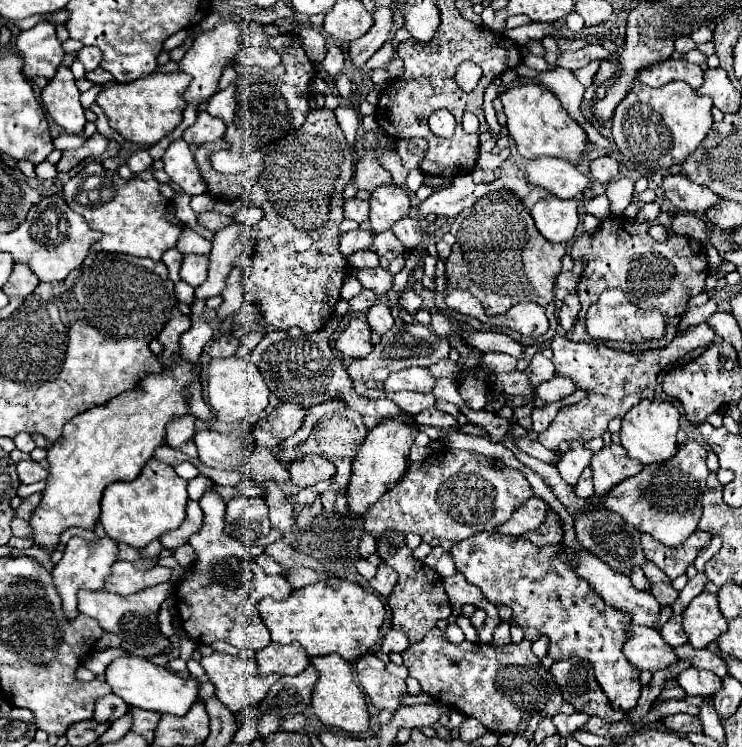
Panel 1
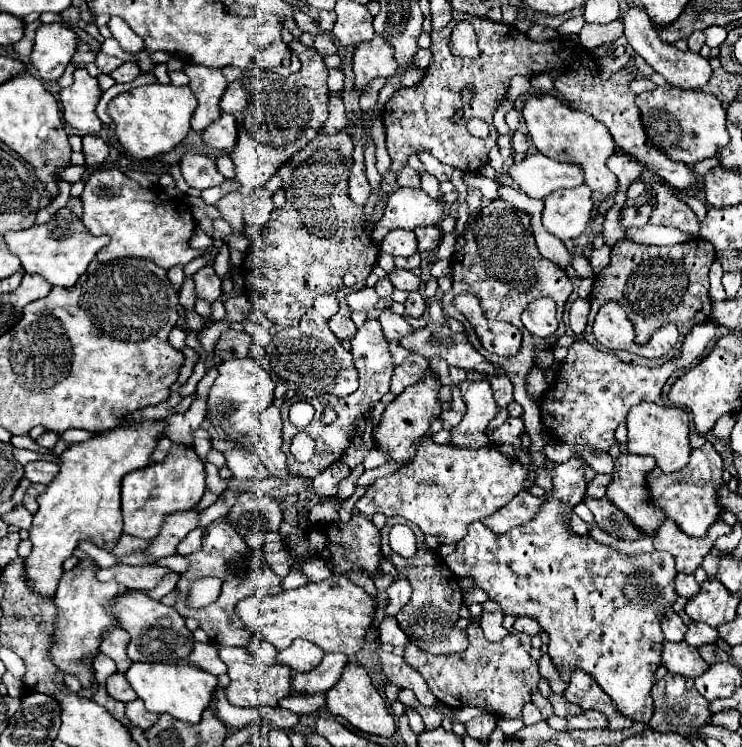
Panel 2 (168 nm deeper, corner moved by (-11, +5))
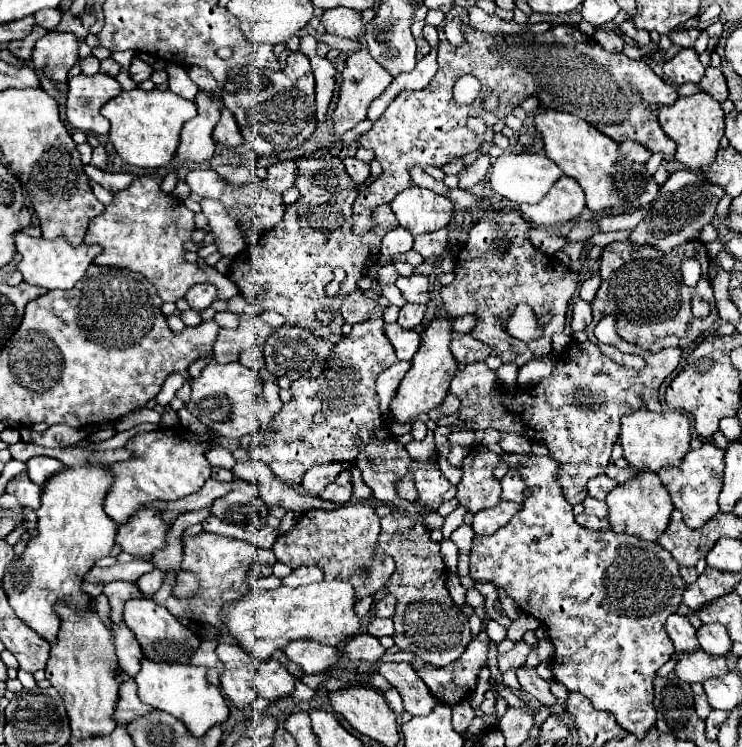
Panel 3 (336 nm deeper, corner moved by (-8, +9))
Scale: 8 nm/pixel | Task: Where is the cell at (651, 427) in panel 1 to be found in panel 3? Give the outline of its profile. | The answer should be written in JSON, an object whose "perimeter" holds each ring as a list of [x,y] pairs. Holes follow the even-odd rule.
{"perimeter":[[[636,411],[622,419],[620,445],[624,449],[624,459],[632,469],[640,471],[660,471],[666,465],[680,465],[682,457],[690,451],[690,421],[680,411]]]}

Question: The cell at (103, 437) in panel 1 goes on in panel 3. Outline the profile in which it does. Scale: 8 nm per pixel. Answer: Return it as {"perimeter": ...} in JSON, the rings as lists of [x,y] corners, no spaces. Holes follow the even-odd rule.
{"perimeter":[[[88,463],[84,467],[66,467],[64,471],[56,473],[46,485],[42,495],[42,505],[36,511],[38,515],[38,535],[30,537],[26,551],[14,559],[14,565],[6,565],[2,587],[8,595],[10,607],[16,611],[16,615],[32,627],[42,639],[48,643],[56,643],[58,631],[60,631],[60,617],[54,611],[54,605],[58,601],[66,601],[76,611],[88,611],[94,607],[94,601],[88,593],[82,591],[84,573],[94,567],[94,561],[100,557],[106,557],[110,549],[114,547],[116,537],[116,523],[104,513],[104,495],[108,493],[108,487],[112,483],[112,475],[106,467]]]}

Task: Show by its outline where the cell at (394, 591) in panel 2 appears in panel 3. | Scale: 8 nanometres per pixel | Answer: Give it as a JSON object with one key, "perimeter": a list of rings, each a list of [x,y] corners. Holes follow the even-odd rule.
{"perimeter":[[[386,595],[382,601],[376,603],[376,617],[392,617],[394,615],[394,603],[396,599],[392,595]]]}

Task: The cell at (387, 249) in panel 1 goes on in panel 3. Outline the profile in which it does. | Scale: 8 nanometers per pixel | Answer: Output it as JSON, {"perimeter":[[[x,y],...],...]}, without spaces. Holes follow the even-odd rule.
{"perimeter":[[[398,227],[384,235],[382,239],[382,257],[394,257],[400,253],[406,253],[412,249],[414,237],[410,231],[404,231],[404,227]]]}

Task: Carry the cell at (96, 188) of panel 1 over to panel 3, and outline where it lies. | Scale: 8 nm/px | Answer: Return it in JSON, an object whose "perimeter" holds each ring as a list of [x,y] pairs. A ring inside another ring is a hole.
{"perimeter":[[[146,173],[136,177],[132,185],[124,191],[114,193],[114,203],[106,207],[104,215],[92,219],[84,243],[100,245],[102,253],[94,259],[96,265],[130,269],[142,273],[154,287],[162,301],[178,301],[196,283],[210,283],[218,289],[218,299],[232,299],[238,295],[238,287],[220,275],[214,267],[198,267],[186,261],[184,243],[190,241],[194,231],[194,213],[172,195],[160,191],[162,177],[156,173]]]}

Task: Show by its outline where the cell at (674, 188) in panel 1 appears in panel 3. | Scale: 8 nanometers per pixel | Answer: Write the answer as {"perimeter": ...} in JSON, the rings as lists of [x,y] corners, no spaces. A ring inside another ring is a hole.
{"perimeter":[[[464,13],[464,43],[462,45],[452,45],[446,35],[444,35],[444,23],[436,27],[438,29],[438,73],[434,75],[432,83],[422,89],[422,91],[400,91],[396,95],[396,99],[388,105],[388,109],[384,111],[384,115],[374,123],[374,127],[364,133],[360,137],[360,143],[364,149],[372,149],[376,159],[382,163],[382,175],[368,187],[362,187],[356,201],[354,201],[354,227],[352,231],[356,235],[364,235],[368,233],[376,223],[372,219],[372,213],[378,205],[384,203],[392,203],[392,199],[412,187],[412,179],[410,179],[410,169],[412,167],[442,167],[444,163],[456,159],[456,157],[464,157],[472,151],[476,151],[482,143],[482,135],[472,133],[466,127],[466,119],[468,117],[482,117],[485,121],[486,132],[483,140],[492,142],[494,137],[494,123],[506,115],[512,113],[514,107],[518,107],[524,99],[528,97],[538,97],[540,107],[544,109],[552,109],[552,111],[564,111],[564,113],[572,113],[580,119],[586,119],[586,123],[590,123],[592,127],[596,127],[598,131],[602,131],[604,135],[608,135],[610,139],[622,143],[626,139],[638,141],[644,147],[648,147],[650,151],[662,151],[668,157],[672,157],[676,153],[676,143],[660,129],[658,123],[658,111],[664,105],[672,105],[678,99],[678,91],[674,85],[666,83],[664,79],[660,79],[652,67],[646,61],[634,61],[628,59],[624,53],[612,53],[602,49],[592,37],[584,35],[578,25],[554,25],[552,29],[540,33],[540,35],[530,35],[530,37],[520,37],[520,35],[490,35],[490,33],[482,33],[482,31],[474,31],[468,21],[466,21],[466,13]],[[462,75],[476,75],[476,79],[480,81],[480,95],[470,103],[470,105],[460,105],[454,101],[452,97],[452,87],[458,81],[458,77]],[[496,91],[500,97],[500,107],[496,113],[486,113],[482,111],[482,99],[486,93]]]}

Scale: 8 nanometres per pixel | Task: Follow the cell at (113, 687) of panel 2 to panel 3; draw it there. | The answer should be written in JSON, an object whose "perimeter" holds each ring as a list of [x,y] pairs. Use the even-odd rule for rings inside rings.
{"perimeter":[[[124,621],[112,623],[110,631],[112,631],[112,637],[114,637],[118,665],[128,677],[134,679],[136,673],[140,671],[140,659],[142,659],[140,643],[134,639],[134,633],[126,627]]]}

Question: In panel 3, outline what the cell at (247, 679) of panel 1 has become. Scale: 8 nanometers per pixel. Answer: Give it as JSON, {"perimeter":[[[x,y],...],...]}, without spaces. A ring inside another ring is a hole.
{"perimeter":[[[218,643],[216,647],[216,655],[218,659],[224,663],[224,671],[220,675],[220,687],[224,691],[224,695],[238,707],[238,709],[246,709],[252,705],[252,701],[256,697],[264,697],[264,699],[278,699],[280,695],[290,695],[294,691],[294,683],[296,679],[288,673],[288,669],[274,659],[256,663],[252,661],[246,651],[242,651],[242,647],[238,645],[230,645],[230,643]]]}

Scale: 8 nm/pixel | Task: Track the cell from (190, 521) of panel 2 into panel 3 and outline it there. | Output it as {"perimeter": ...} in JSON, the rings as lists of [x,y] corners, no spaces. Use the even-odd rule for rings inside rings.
{"perimeter":[[[152,509],[136,511],[128,523],[118,525],[116,545],[124,553],[132,555],[152,555],[156,549],[164,547],[168,525]]]}

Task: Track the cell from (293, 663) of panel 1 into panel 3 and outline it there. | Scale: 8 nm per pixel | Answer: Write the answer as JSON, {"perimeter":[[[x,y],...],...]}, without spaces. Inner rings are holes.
{"perimeter":[[[292,641],[286,645],[284,655],[302,667],[304,673],[324,673],[340,659],[338,647],[328,647],[318,641]]]}

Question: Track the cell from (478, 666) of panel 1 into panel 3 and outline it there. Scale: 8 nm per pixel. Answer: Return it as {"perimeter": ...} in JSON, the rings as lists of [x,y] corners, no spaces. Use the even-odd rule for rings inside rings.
{"perimeter":[[[480,631],[476,639],[468,645],[468,649],[462,653],[460,659],[446,667],[432,667],[428,663],[416,663],[414,669],[418,677],[426,683],[430,693],[448,705],[458,703],[460,699],[466,699],[476,689],[476,675],[480,673],[482,665],[488,661],[488,635]]]}

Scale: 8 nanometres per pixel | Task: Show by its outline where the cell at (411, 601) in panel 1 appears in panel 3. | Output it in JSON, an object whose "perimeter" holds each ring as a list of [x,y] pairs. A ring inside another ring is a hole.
{"perimeter":[[[394,511],[392,515],[382,517],[382,531],[378,537],[378,545],[394,559],[396,571],[386,583],[386,595],[396,597],[396,613],[392,617],[396,633],[394,643],[400,649],[412,649],[416,657],[422,661],[444,667],[460,657],[468,643],[472,641],[468,615],[456,607],[446,589],[446,567],[440,557],[440,543],[430,539],[430,529],[420,523],[416,517],[400,515]]]}

